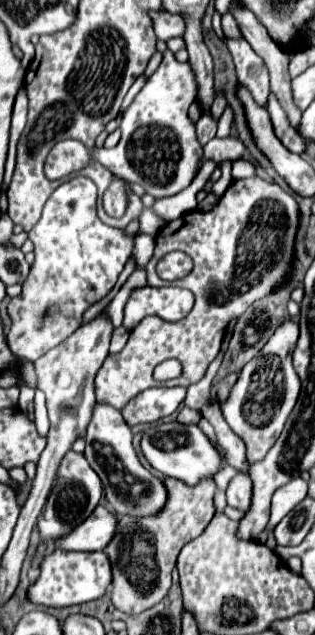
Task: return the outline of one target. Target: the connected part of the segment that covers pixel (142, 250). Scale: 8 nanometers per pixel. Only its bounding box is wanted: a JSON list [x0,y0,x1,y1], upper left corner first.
[132,234,156,268]

